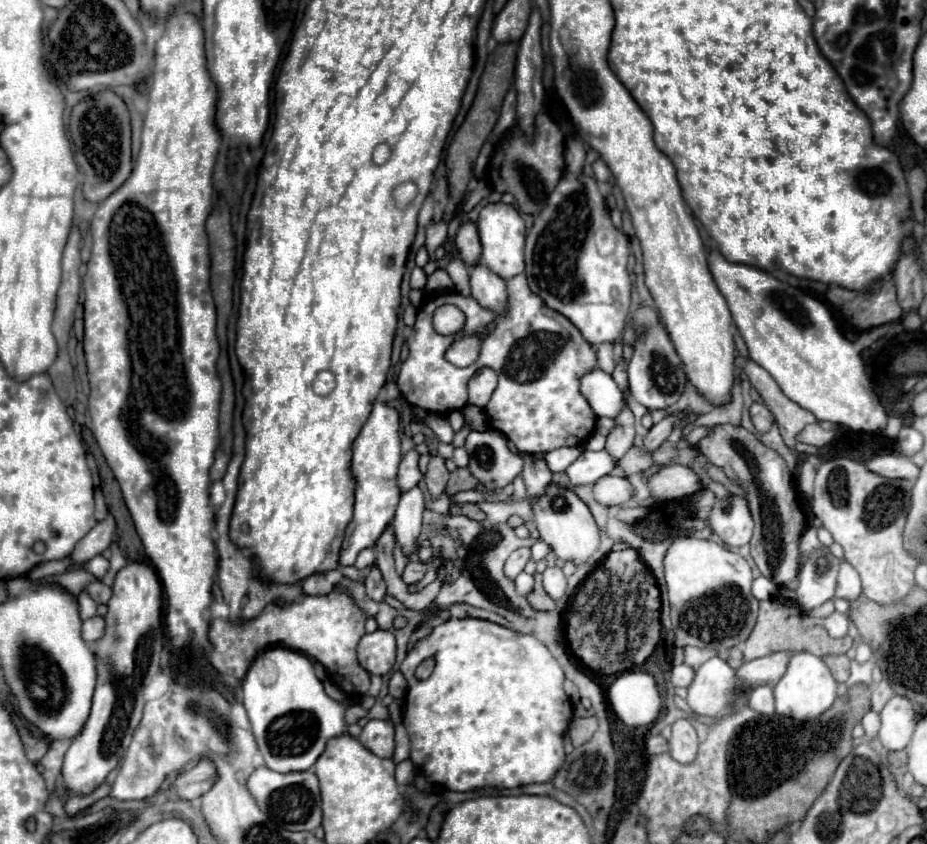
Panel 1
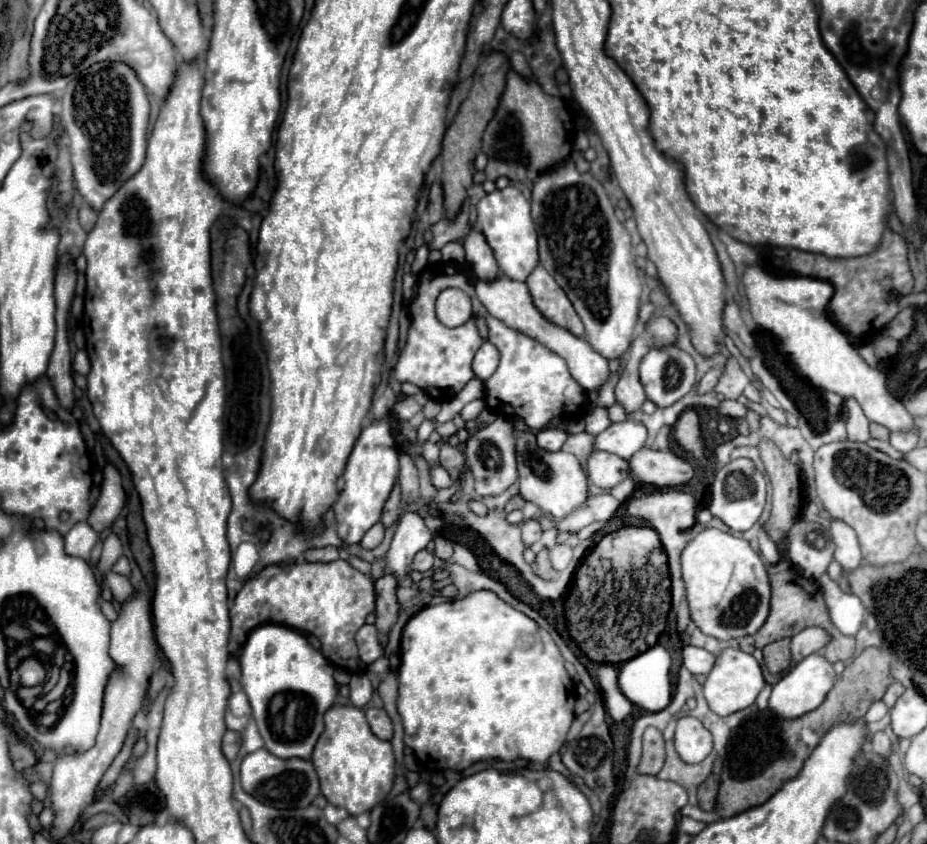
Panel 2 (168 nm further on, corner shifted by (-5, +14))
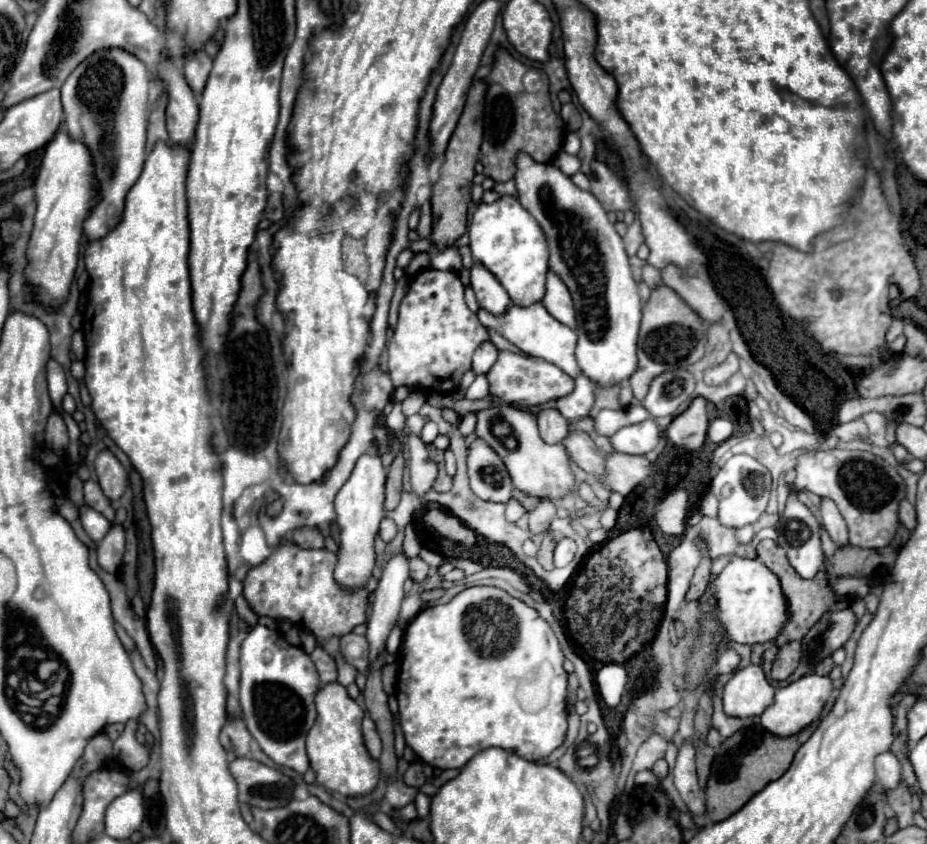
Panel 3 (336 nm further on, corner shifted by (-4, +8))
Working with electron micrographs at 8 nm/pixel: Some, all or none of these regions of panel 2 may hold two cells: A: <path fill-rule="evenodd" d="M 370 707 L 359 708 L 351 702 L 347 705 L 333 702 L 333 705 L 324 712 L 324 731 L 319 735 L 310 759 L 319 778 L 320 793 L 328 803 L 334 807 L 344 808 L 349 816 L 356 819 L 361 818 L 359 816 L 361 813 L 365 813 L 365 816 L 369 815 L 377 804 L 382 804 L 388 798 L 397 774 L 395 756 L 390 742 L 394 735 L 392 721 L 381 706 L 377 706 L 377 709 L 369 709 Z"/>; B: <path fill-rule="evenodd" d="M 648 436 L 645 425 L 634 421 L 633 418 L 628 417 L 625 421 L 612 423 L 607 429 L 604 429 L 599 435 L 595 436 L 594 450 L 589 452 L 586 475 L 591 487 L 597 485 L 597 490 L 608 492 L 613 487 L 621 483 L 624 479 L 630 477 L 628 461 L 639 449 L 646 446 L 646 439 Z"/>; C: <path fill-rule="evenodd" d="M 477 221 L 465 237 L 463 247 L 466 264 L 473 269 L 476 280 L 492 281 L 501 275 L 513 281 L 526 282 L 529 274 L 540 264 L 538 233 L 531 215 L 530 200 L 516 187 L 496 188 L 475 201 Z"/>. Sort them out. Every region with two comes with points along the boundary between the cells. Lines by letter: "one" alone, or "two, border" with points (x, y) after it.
A: two, border (365, 708), (363, 711), (370, 730), (381, 740), (389, 741)
B: two, border (594, 449), (612, 452), (627, 462)
C: two, border (474, 228), (482, 234), (492, 250), (501, 274)

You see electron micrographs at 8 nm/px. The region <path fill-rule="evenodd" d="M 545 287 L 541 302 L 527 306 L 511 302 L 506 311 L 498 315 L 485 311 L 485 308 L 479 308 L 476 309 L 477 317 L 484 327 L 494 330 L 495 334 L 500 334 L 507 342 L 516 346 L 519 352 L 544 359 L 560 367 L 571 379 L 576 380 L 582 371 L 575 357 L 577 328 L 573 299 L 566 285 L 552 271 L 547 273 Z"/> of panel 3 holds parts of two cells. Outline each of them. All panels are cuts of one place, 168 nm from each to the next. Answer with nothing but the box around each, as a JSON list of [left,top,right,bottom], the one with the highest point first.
[[541,271,577,330],[476,302,582,380]]

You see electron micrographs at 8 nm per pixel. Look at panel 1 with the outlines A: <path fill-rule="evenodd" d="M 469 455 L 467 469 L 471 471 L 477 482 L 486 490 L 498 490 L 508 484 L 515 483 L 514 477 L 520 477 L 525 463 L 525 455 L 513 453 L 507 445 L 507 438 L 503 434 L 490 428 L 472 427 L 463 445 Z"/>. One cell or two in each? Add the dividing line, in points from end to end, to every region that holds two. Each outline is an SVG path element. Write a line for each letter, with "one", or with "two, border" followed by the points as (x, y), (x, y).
A: one

